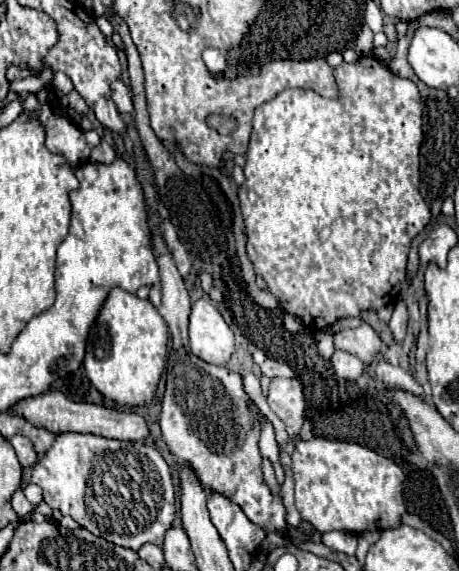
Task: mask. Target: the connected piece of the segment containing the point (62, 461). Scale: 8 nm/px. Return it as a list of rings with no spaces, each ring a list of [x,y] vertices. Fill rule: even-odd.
[[[79,432],[57,434],[49,452],[33,466],[33,482],[43,488],[43,500],[51,508],[61,510],[63,516],[71,516],[91,534],[131,550],[139,550],[147,542],[163,546],[163,536],[173,526],[177,514],[169,466],[155,448],[143,442],[123,442]]]

